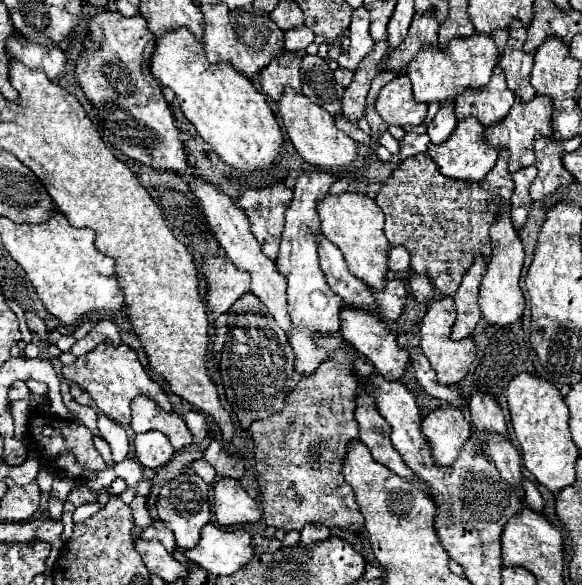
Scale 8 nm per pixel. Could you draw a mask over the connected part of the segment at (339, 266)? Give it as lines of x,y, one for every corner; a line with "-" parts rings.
319,236
319,260
321,260
321,270
327,278
327,284
331,286
333,292
337,292
349,304
363,306
367,310
375,308
369,288
347,270
341,250
335,244
327,242
323,236

